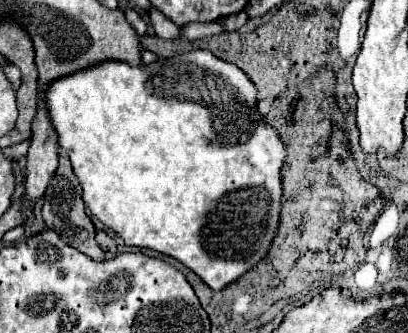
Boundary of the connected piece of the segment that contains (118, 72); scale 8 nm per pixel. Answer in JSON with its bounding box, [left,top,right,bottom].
[45,50,285,290]

